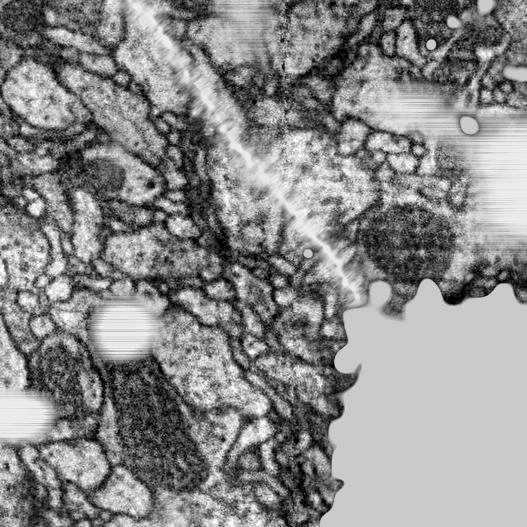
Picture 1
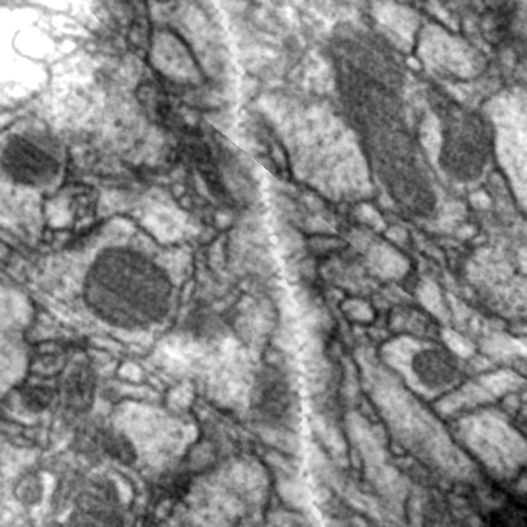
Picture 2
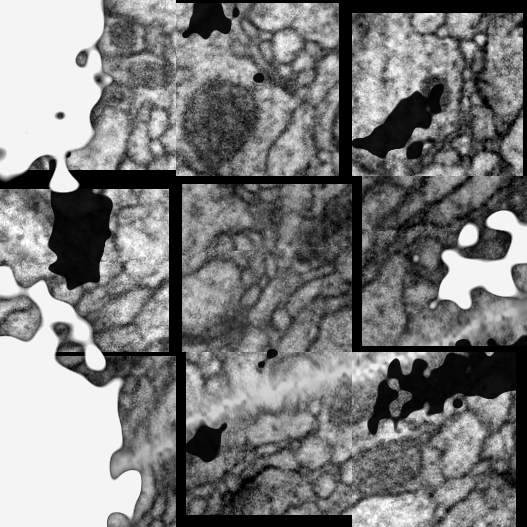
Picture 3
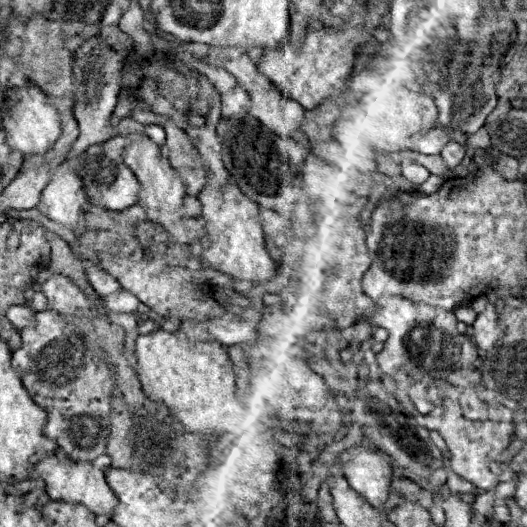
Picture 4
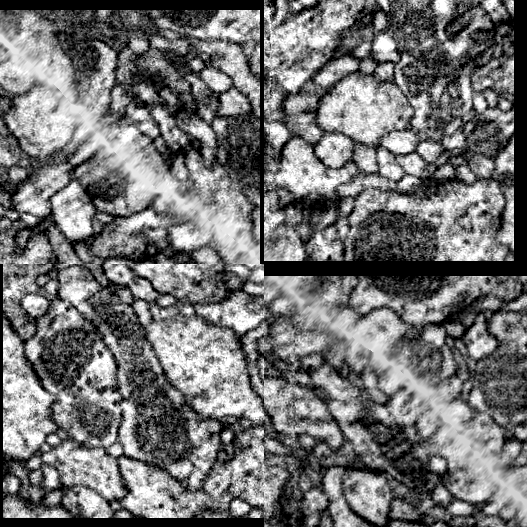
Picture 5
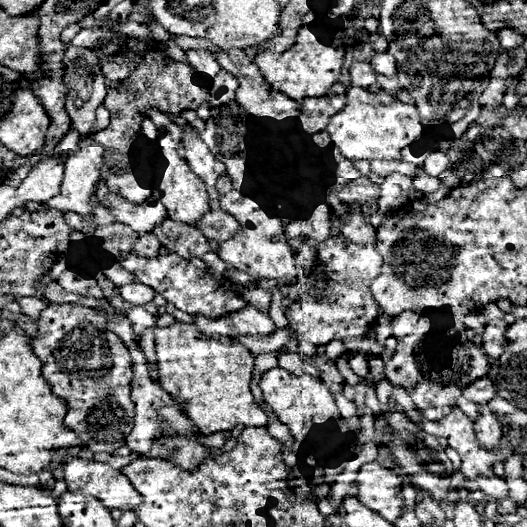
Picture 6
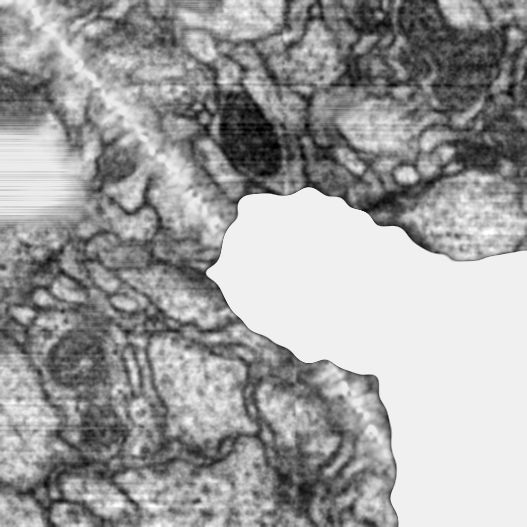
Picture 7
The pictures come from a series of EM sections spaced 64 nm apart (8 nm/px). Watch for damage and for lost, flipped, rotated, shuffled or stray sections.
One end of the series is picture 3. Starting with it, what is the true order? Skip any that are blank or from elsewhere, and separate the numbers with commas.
3, 1, 2, 5, 4, 6, 7

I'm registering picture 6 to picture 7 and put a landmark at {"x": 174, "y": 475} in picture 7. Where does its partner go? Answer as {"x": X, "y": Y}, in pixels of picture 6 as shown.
{"x": 181, "y": 467}

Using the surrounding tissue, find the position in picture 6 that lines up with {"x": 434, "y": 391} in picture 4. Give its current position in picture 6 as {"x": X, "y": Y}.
{"x": 443, "y": 399}

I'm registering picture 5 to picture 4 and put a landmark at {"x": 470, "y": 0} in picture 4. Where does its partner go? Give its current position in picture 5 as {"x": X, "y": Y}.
{"x": 449, "y": 0}

